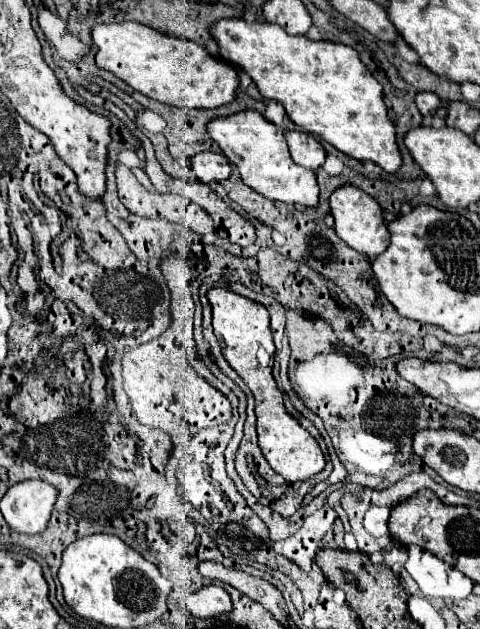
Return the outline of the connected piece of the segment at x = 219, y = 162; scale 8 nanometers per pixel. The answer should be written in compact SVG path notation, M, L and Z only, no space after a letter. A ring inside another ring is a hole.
M204 151L204 153L198 153L192 161L194 161L192 163L192 171L194 171L196 179L202 181L202 183L220 183L232 171L222 153Z

